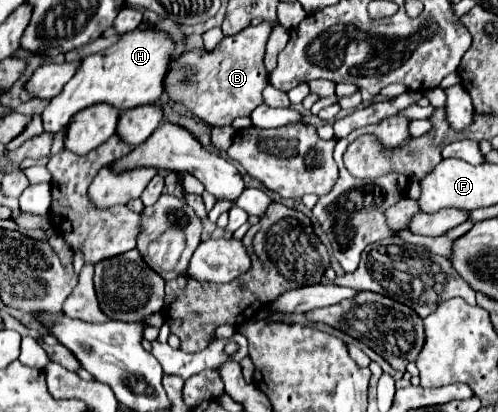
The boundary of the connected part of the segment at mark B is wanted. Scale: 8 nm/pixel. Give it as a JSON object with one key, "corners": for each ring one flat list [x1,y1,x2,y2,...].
{"corners":[[269,21,249,25,237,35,223,37,213,51,201,47,185,51,181,57,171,59,169,71,163,81,165,93,173,103,183,105,195,117,207,121,213,127,229,125,235,117,247,117,257,105,263,103,261,91,267,83,263,55,271,29,273,23]]}

